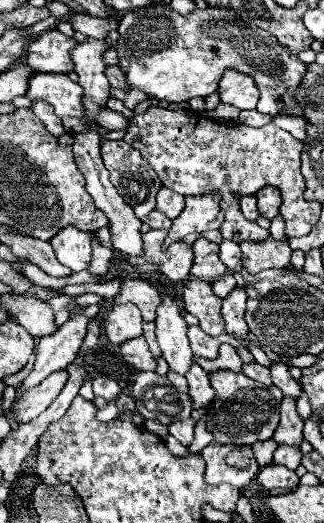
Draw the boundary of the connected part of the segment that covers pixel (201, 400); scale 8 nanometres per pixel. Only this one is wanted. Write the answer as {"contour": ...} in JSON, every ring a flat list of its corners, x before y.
{"contour":[[192,364,192,370,186,374,186,380,188,380,188,386,190,386,188,394,192,398,194,408,208,406,214,398,214,390,210,386,210,378,204,372,204,368,200,364]]}

